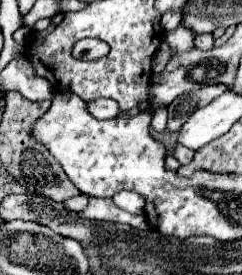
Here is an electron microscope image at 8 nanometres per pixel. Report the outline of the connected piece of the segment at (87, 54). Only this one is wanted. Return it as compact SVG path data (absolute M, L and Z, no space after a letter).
M97 38L79 40L73 46L73 56L79 58L79 60L99 60L105 54L109 54L109 46L103 40L97 40Z

